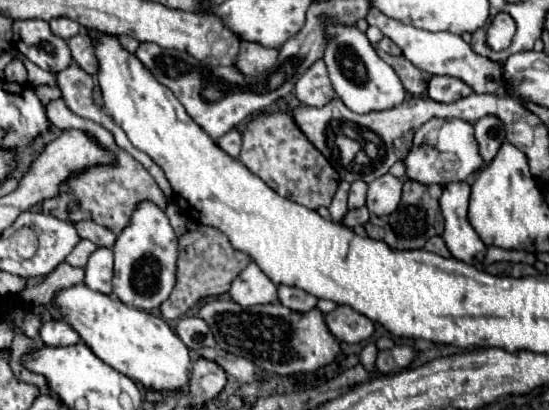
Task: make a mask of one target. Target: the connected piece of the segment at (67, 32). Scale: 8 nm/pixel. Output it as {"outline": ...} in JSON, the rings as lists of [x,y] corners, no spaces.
{"outline":[[[55,18],[49,24],[51,24],[53,34],[57,34],[57,36],[61,36],[65,40],[69,40],[75,34],[79,34],[79,30],[81,30],[81,26],[75,24],[75,20],[71,20],[71,18]]]}

